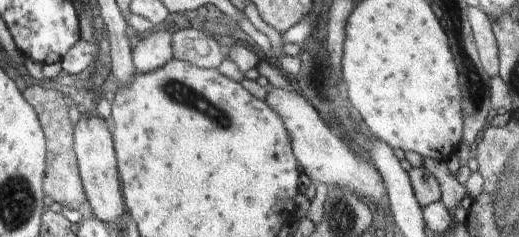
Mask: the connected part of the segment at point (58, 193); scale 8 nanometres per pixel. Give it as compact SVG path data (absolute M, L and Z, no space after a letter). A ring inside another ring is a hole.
M39 85L28 86L22 95L37 113L46 140L47 160L45 160L43 192L61 206L75 210L83 217L89 216L92 208L84 191L74 151L74 126L69 119L68 97L55 89L46 89Z

